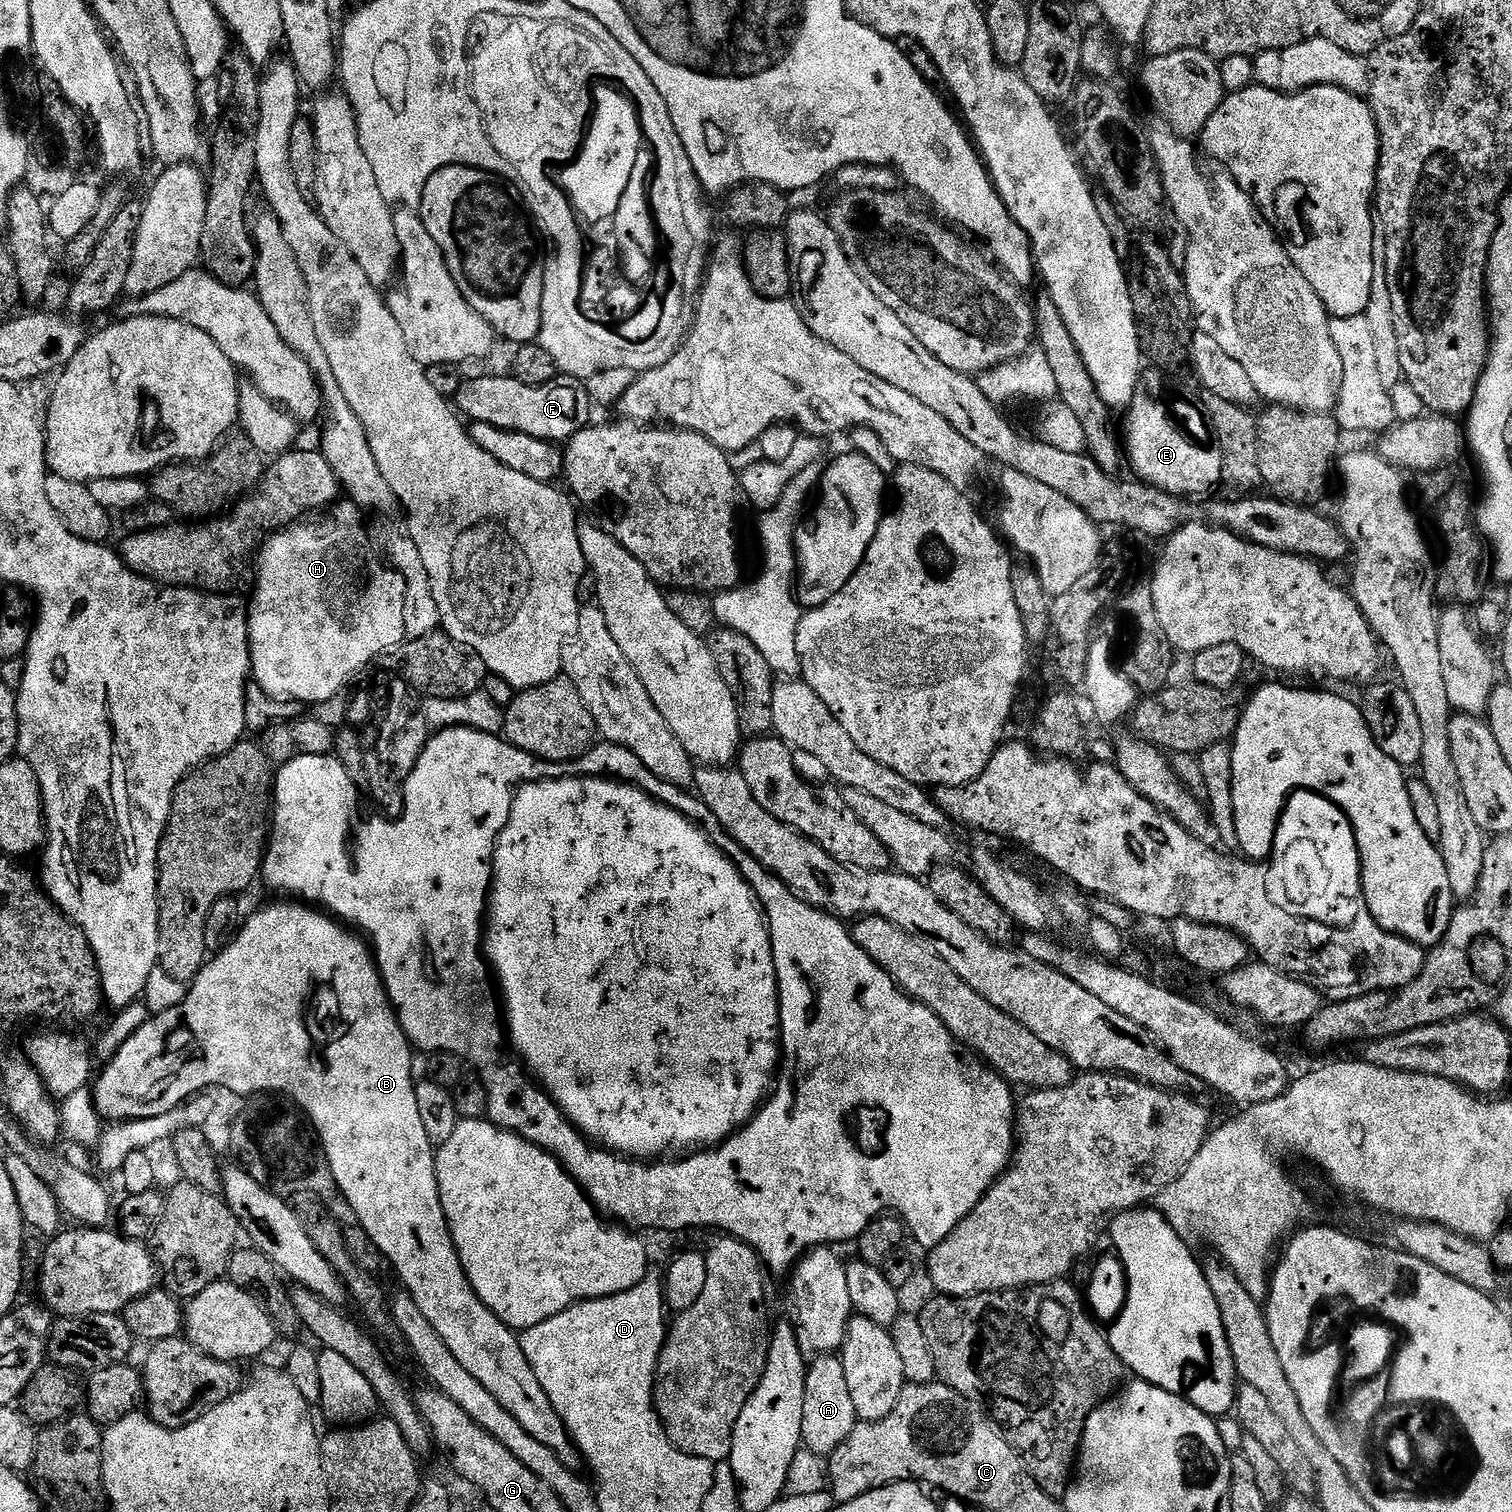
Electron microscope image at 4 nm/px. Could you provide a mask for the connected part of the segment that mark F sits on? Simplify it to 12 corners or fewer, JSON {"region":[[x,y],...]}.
{"region":[[465,379],[469,421],[568,441],[594,413],[579,379]]}

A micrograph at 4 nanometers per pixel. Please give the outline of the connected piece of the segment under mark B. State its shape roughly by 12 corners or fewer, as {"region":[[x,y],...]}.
{"region":[[268,904],[91,1085],[281,1092],[450,1354],[576,1441],[446,1222],[371,947]]}

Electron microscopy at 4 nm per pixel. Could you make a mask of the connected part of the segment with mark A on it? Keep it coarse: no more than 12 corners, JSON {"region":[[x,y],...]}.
{"region":[[841,1357],[808,1364],[802,1444],[827,1458],[858,1419]]}

